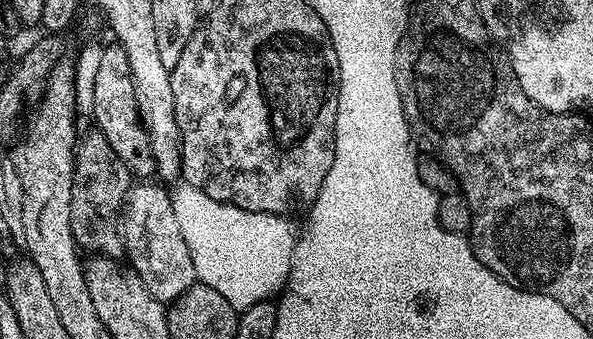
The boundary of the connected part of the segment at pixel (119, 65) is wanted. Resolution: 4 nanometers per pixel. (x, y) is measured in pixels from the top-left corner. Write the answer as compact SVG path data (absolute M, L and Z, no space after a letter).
M119 44L104 46L102 61L98 64L98 72L94 72L94 88L90 113L96 117L95 129L110 140L110 148L118 155L118 160L126 164L133 179L148 180L156 174L154 148L150 148L150 136L141 119L140 109L136 107L134 80L130 76L130 63L125 50Z

